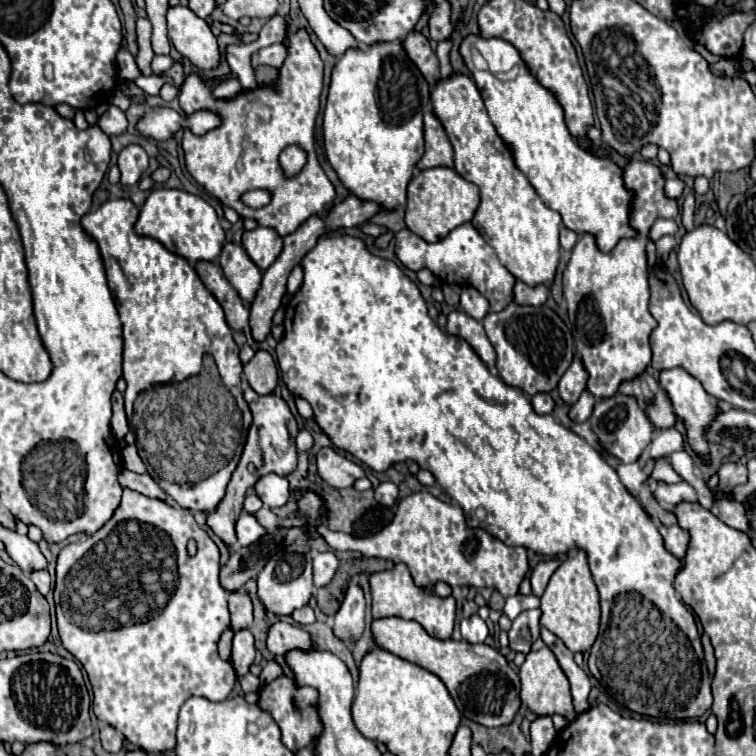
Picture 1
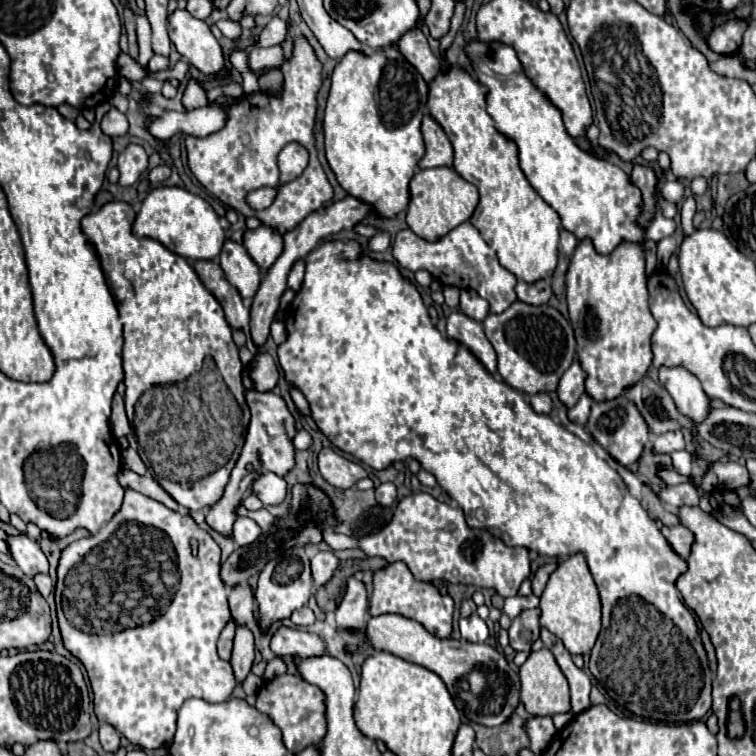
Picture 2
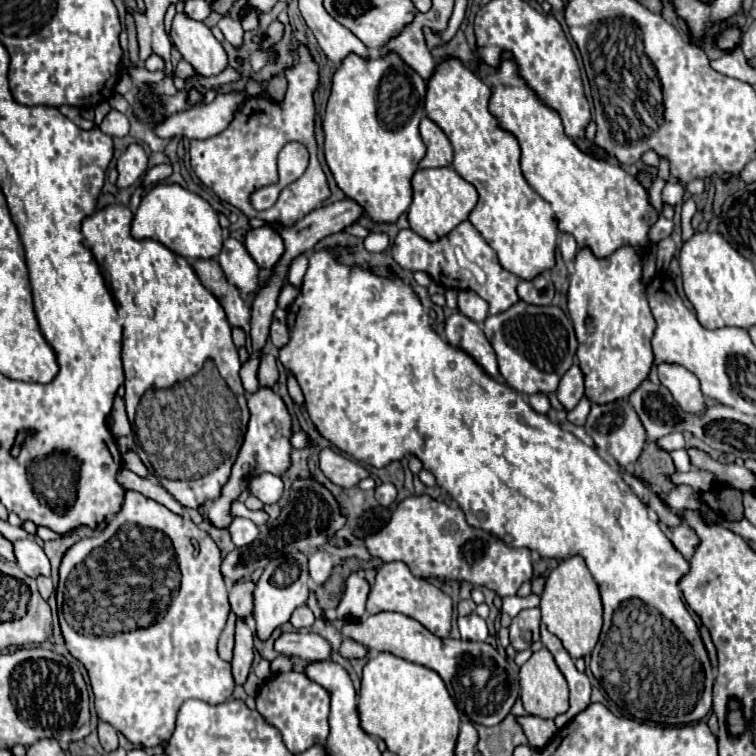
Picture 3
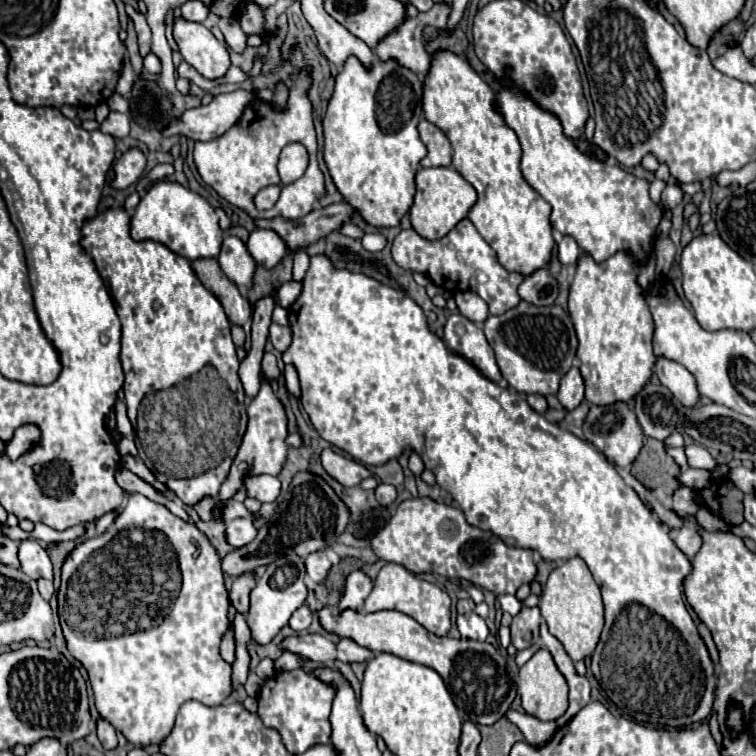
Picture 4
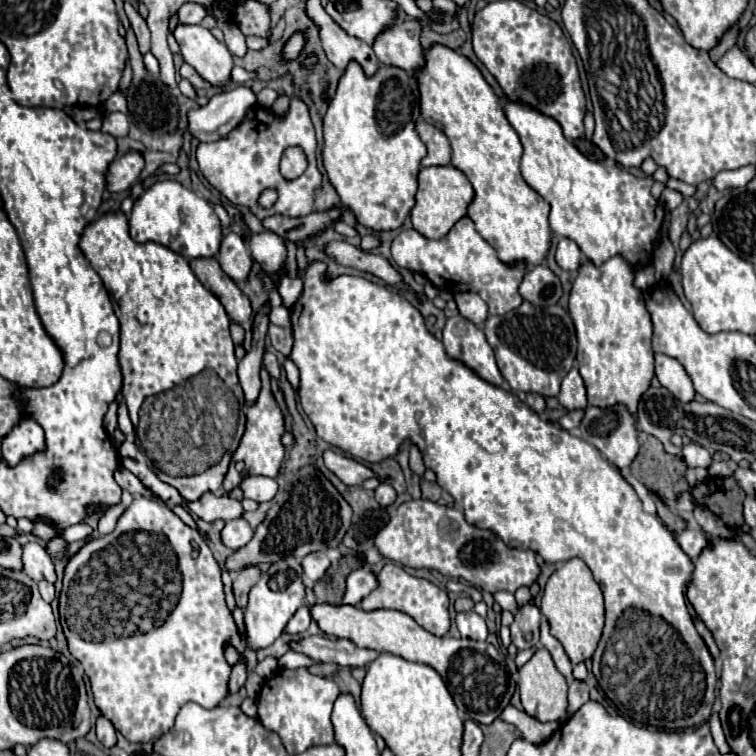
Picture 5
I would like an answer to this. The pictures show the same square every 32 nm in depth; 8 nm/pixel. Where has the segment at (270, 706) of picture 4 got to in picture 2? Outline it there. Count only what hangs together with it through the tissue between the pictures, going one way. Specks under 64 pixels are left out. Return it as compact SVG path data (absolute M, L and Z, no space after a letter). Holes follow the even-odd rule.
M282 674L274 678L270 684L264 684L258 692L256 708L272 718L272 722L282 730L284 746L298 754L306 746L322 742L326 734L326 718L324 718L324 694L320 688L306 684L300 676Z

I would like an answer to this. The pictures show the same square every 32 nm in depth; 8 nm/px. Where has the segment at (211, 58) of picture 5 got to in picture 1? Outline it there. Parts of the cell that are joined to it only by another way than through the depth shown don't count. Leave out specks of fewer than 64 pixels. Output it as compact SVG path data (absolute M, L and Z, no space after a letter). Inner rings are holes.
M170 6L168 14L168 38L174 48L188 58L200 70L212 70L220 62L216 36L210 32L206 20L198 18L188 6Z

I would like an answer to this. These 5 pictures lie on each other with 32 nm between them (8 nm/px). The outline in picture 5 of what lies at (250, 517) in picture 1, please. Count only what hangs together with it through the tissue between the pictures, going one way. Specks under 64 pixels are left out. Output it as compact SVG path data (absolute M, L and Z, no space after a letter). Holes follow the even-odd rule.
M236 518L226 522L224 530L222 530L222 540L228 548L238 550L240 546L246 546L252 540L254 530L250 528L250 524L244 518Z

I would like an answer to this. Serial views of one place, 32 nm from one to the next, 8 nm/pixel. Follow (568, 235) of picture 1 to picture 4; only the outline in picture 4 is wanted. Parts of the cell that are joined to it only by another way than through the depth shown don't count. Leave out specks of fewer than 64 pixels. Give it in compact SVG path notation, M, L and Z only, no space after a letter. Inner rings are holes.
M562 236L560 238L560 244L558 244L558 256L560 256L560 262L564 266L568 264L576 264L578 256L580 256L580 248L576 244L576 240L572 236Z

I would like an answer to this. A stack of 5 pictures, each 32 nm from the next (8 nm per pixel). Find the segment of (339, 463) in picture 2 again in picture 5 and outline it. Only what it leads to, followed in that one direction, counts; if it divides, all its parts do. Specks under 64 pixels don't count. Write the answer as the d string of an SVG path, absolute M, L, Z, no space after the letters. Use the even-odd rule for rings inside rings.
M326 450L324 452L324 464L330 472L334 472L346 486L358 486L362 484L364 480L372 478L374 472L364 466L362 462L354 460L354 458L348 458L344 454L338 454L334 450Z

